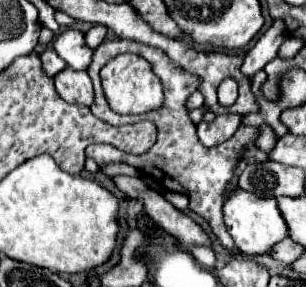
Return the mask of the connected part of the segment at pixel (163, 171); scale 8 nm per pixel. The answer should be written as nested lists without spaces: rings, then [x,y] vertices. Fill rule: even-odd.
[[[114,39],[114,41],[104,41],[102,45],[98,45],[94,49],[94,55],[92,55],[92,63],[88,65],[88,75],[94,83],[94,103],[90,105],[90,111],[110,123],[110,125],[122,125],[122,123],[136,123],[136,121],[142,121],[142,119],[148,119],[156,125],[158,129],[158,139],[156,139],[156,145],[142,153],[142,155],[130,155],[130,153],[124,153],[116,147],[88,147],[86,149],[86,157],[92,157],[98,167],[102,169],[104,165],[110,165],[110,163],[128,163],[132,167],[136,167],[138,171],[144,171],[144,175],[150,175],[162,189],[168,189],[168,191],[176,191],[176,193],[182,193],[190,199],[190,209],[196,211],[198,215],[202,215],[212,231],[216,233],[216,237],[220,239],[220,243],[228,249],[228,251],[234,251],[238,253],[238,249],[234,247],[230,235],[226,233],[226,227],[222,223],[222,203],[226,201],[226,185],[228,181],[232,179],[232,173],[234,173],[234,167],[242,155],[242,149],[248,145],[248,143],[254,143],[254,135],[256,135],[256,129],[254,127],[244,127],[240,125],[238,131],[234,133],[232,137],[232,143],[222,143],[218,147],[204,147],[200,145],[198,137],[196,137],[196,125],[192,125],[192,121],[188,119],[188,109],[186,109],[186,99],[198,89],[198,77],[178,69],[174,63],[170,63],[170,59],[166,59],[166,55],[162,51],[158,51],[156,47],[150,47],[150,45],[142,45],[142,43],[134,43],[134,41],[124,41],[124,39]],[[118,53],[136,53],[140,57],[144,57],[152,67],[154,67],[154,73],[158,75],[158,79],[162,81],[162,89],[164,89],[164,103],[160,109],[156,111],[150,111],[150,113],[142,113],[142,115],[118,115],[114,111],[110,111],[104,95],[102,95],[102,87],[100,87],[100,69],[104,67],[104,63],[112,57],[112,55],[118,55]]]

